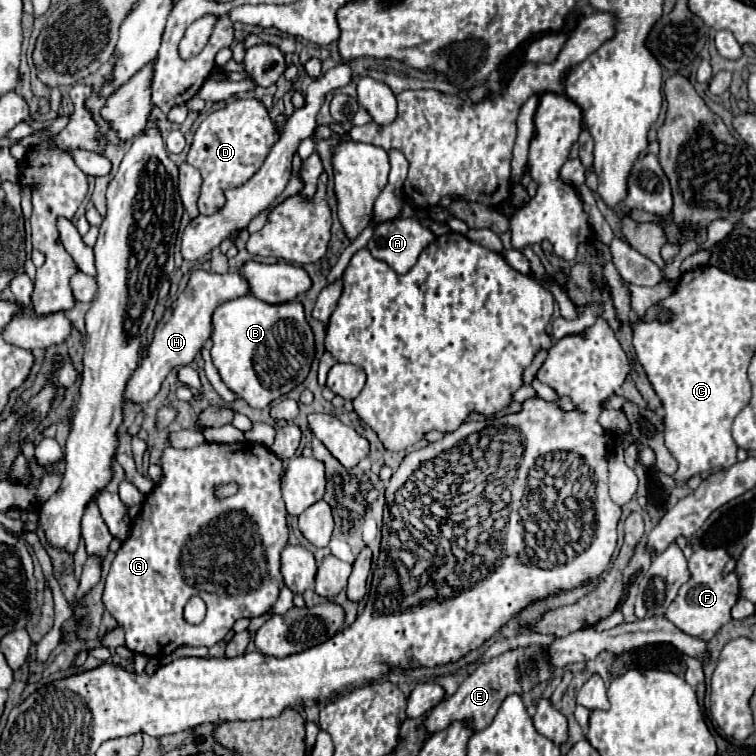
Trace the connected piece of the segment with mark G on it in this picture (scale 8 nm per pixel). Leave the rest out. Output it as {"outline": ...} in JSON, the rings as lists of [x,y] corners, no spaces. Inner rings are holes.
{"outline":[[[249,441],[229,443],[229,445],[205,443],[205,445],[199,445],[199,447],[193,447],[193,449],[167,447],[163,451],[163,457],[161,459],[163,459],[163,463],[161,463],[163,479],[151,491],[151,495],[147,495],[147,499],[143,503],[143,511],[133,521],[131,533],[129,533],[127,541],[115,553],[115,559],[111,563],[111,571],[109,571],[107,579],[105,579],[105,589],[103,589],[103,603],[105,603],[107,611],[115,617],[115,621],[119,625],[123,625],[125,639],[127,639],[125,645],[133,653],[143,653],[143,655],[149,655],[149,657],[169,655],[177,647],[183,647],[183,645],[193,645],[193,647],[207,645],[207,647],[211,647],[211,645],[221,643],[225,639],[225,635],[231,631],[231,627],[233,627],[233,623],[237,619],[241,619],[241,617],[255,619],[255,617],[261,617],[261,615],[271,615],[271,609],[273,609],[273,605],[275,605],[275,601],[279,597],[279,591],[285,587],[285,583],[281,579],[281,551],[283,551],[283,547],[287,545],[287,539],[289,539],[289,531],[287,531],[287,511],[285,511],[285,503],[283,503],[281,491],[279,491],[279,481],[281,481],[283,465],[281,465],[281,461],[267,447],[257,445],[257,443],[249,443]],[[219,483],[237,483],[239,485],[239,491],[233,497],[227,497],[227,499],[215,499],[213,487],[219,485]],[[193,595],[199,595],[207,603],[207,615],[205,615],[203,623],[199,623],[199,625],[191,625],[183,617],[183,607],[185,607],[185,603]]]}

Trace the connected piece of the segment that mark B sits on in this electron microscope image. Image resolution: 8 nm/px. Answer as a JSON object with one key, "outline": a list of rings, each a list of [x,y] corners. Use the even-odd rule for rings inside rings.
{"outline":[[[243,295],[219,305],[213,313],[213,363],[223,379],[223,383],[251,407],[267,407],[273,399],[287,395],[291,389],[301,385],[311,371],[315,359],[315,339],[313,331],[305,319],[305,309],[299,301],[289,303],[265,303],[253,295]]]}

